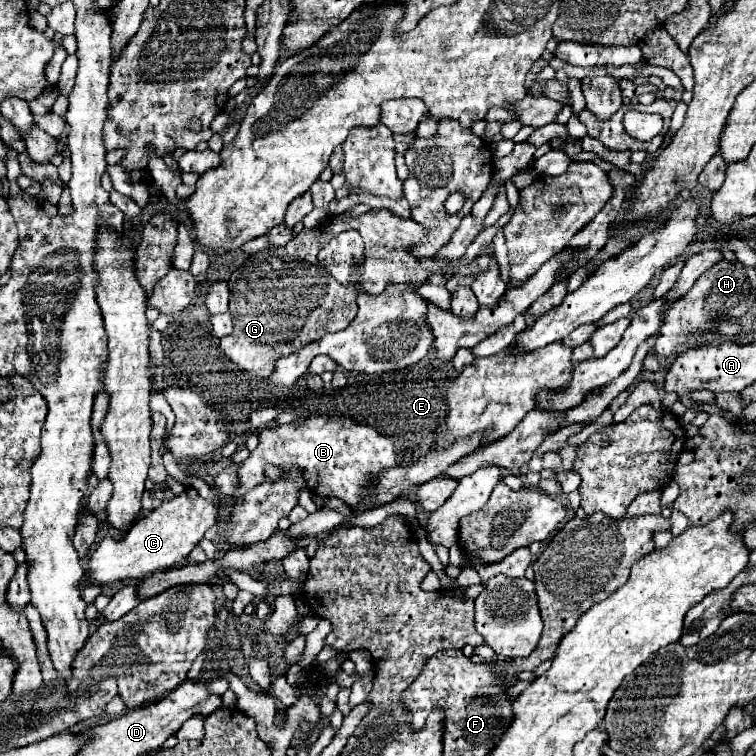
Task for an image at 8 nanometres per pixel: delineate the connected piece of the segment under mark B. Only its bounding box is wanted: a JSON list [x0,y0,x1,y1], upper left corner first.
[236,415,396,507]

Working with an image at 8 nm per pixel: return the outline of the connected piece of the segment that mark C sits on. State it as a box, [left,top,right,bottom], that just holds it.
[86,493,218,585]

